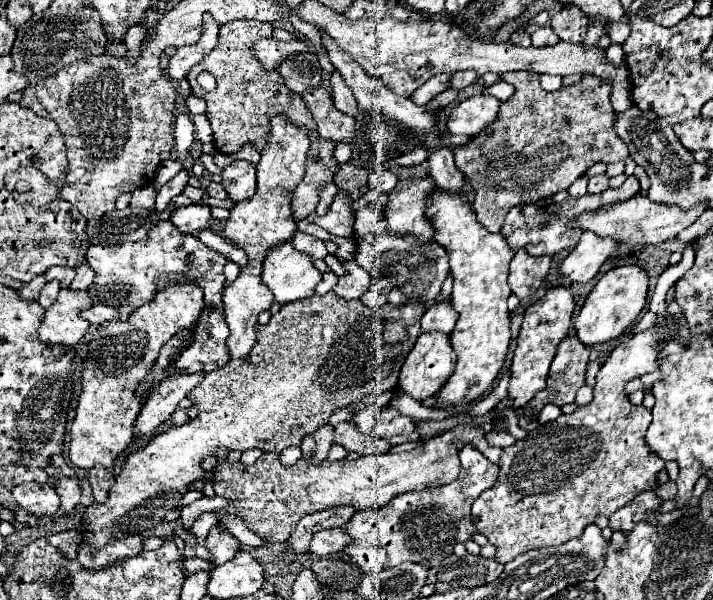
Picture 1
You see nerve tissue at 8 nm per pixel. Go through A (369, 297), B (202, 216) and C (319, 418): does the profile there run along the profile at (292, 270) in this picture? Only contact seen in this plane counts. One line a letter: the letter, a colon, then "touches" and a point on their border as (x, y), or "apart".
A: apart
B: apart
C: touches (298, 300)

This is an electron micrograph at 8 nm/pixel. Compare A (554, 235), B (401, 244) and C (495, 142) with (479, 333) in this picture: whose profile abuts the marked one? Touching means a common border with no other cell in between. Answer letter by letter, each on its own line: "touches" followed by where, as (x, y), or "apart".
A: touches (506, 241)
B: touches (445, 251)
C: touches (482, 224)

